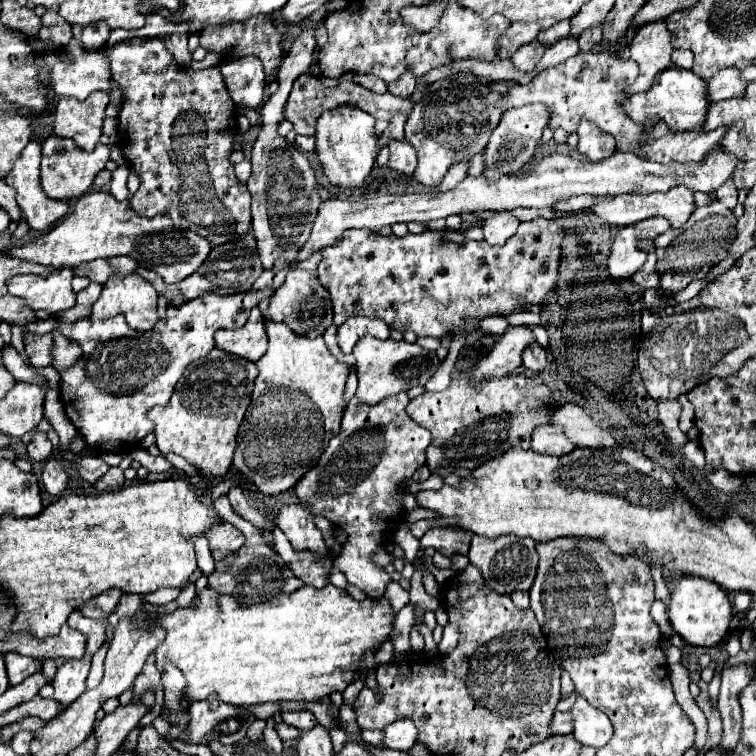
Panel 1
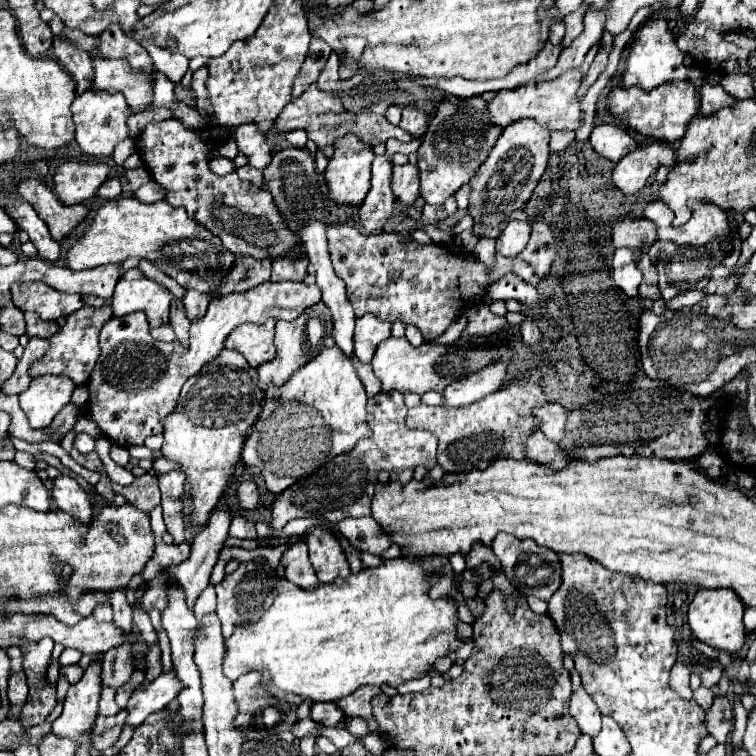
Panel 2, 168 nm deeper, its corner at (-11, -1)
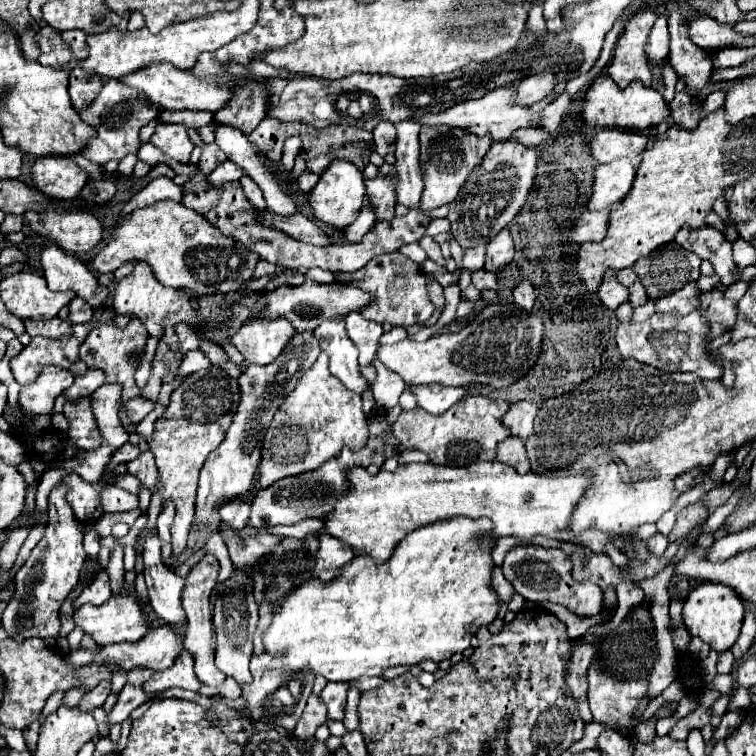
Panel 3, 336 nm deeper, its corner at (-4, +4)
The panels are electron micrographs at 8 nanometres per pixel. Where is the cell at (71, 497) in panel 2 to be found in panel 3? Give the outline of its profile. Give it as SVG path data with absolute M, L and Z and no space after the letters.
M59 484L53 488L49 496L49 528L45 532L45 542L33 548L29 560L23 568L19 568L19 578L15 576L17 590L13 600L7 604L3 612L3 628L13 640L27 638L57 638L61 630L61 604L69 596L69 592L79 582L79 574L85 562L83 550L83 524L75 520L71 506L65 500L67 488Z

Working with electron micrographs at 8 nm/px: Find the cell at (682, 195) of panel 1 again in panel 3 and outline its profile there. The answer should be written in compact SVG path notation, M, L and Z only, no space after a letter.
M713 226L697 228L697 230L679 230L675 242L685 250L697 254L701 260L713 264L715 274L719 276L723 286L733 286L737 278L737 264L731 258L731 242Z

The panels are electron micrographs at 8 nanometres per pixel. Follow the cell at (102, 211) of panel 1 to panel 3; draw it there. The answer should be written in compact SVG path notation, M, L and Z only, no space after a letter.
M163 200L135 210L129 220L123 220L115 228L109 244L94 256L92 266L99 273L113 273L123 262L147 262L157 280L169 288L215 294L239 290L249 282L257 260L259 256L255 252L249 252L241 242L231 240L231 236L223 236L199 212Z

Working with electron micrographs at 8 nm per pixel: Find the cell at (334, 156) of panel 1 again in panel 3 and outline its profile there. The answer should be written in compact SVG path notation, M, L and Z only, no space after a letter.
M335 160L321 174L317 186L311 190L309 206L311 206L311 212L313 212L313 216L317 220L323 220L327 226L331 226L333 230L341 232L341 230L345 230L357 218L357 212L361 212L363 198L365 198L365 180L363 180L363 174L351 162Z

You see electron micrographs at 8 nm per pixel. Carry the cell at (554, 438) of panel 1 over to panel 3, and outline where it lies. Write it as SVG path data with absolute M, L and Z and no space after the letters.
M509 436L507 440L503 440L503 442L497 446L497 456L495 456L495 460L517 468L517 472L521 472L521 474L529 472L529 460L527 460L527 456L525 456L525 446L523 446L523 444L525 444L523 438Z

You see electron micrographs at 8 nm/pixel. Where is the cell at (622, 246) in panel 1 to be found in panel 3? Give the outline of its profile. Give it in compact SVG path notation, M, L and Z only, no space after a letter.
M609 270L609 272L605 272L605 276L603 276L603 282L601 282L601 286L599 286L597 296L599 296L599 302L601 302L607 310L615 310L615 308L621 306L623 302L627 302L629 292L627 292L625 286L621 286L621 284L615 280L615 274Z

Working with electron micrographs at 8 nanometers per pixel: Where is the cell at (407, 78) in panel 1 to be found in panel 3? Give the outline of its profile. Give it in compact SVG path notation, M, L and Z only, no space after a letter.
M401 120L397 126L397 150L395 150L395 170L391 176L397 180L395 198L397 204L407 208L419 208L423 192L423 174L419 162L419 122Z

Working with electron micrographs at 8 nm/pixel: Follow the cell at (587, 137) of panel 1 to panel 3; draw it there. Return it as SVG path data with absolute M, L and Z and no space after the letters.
M605 128L595 134L591 142L591 154L599 164L605 164L623 156L639 156L645 150L647 142L649 138L641 132Z

